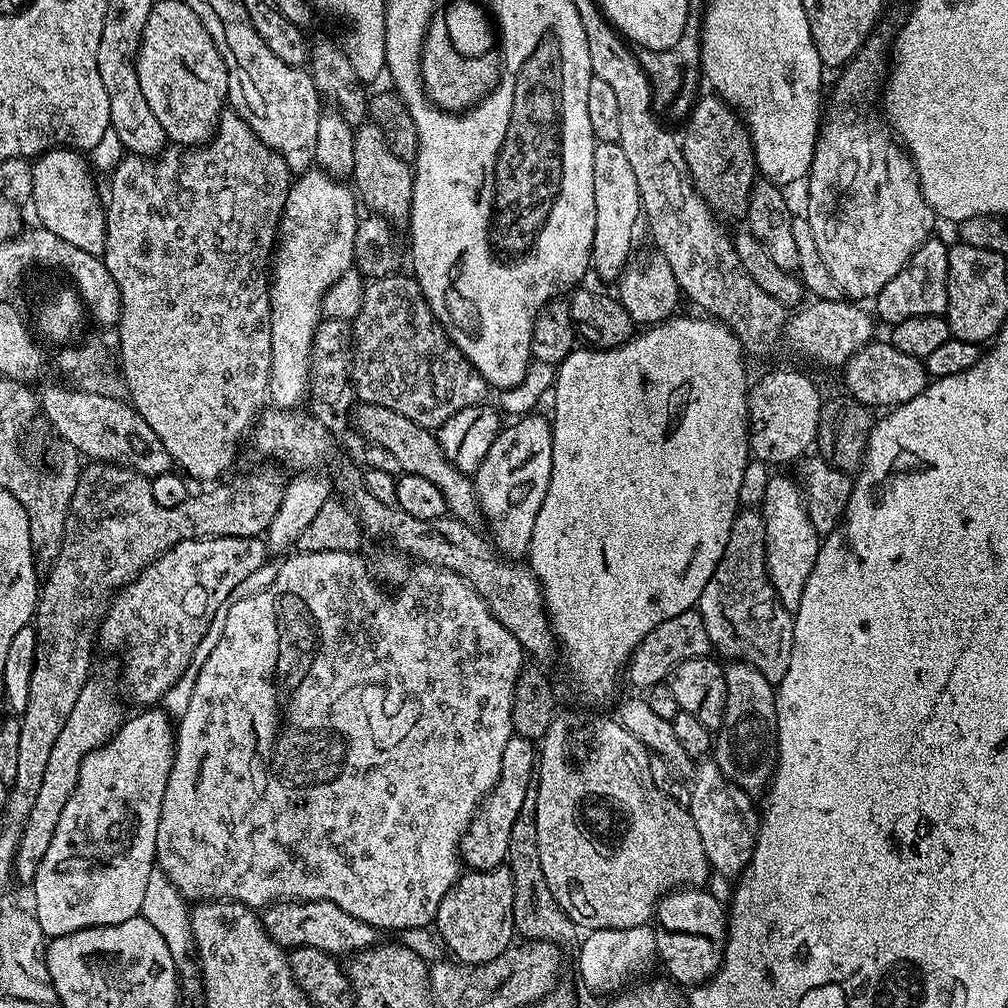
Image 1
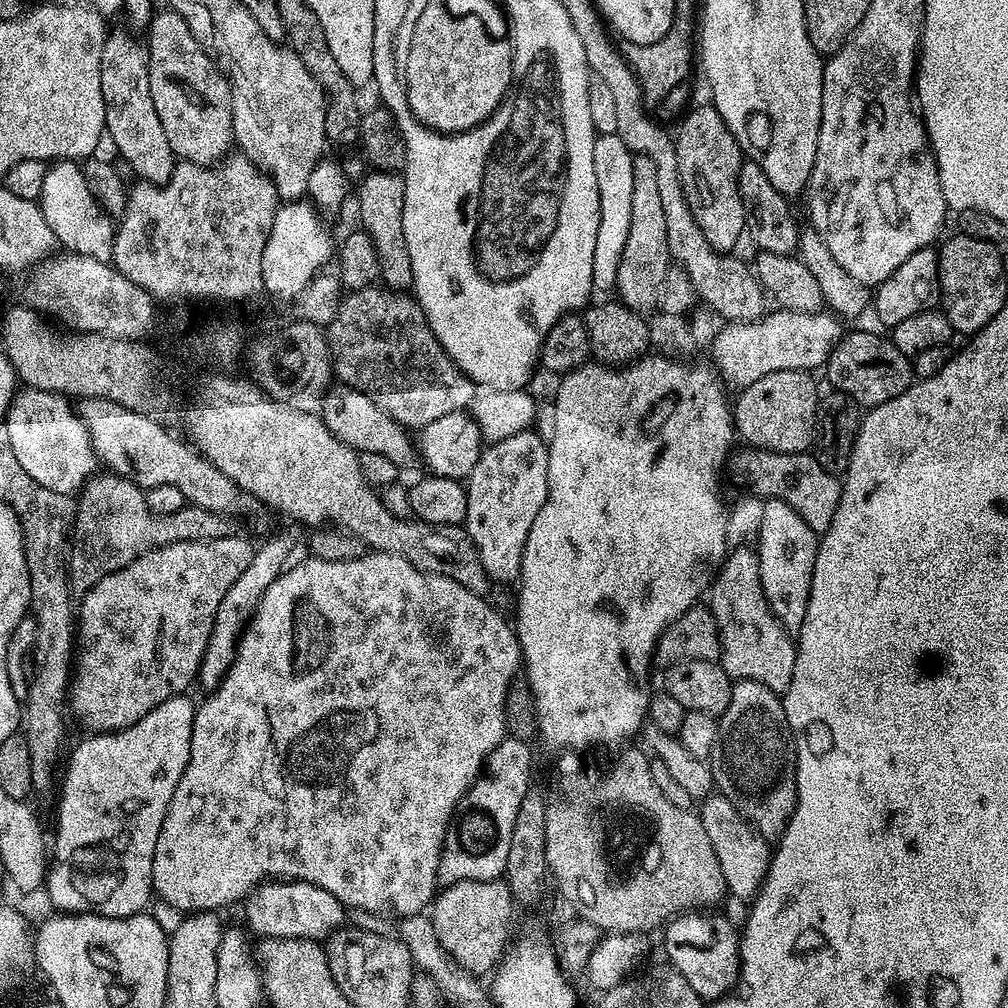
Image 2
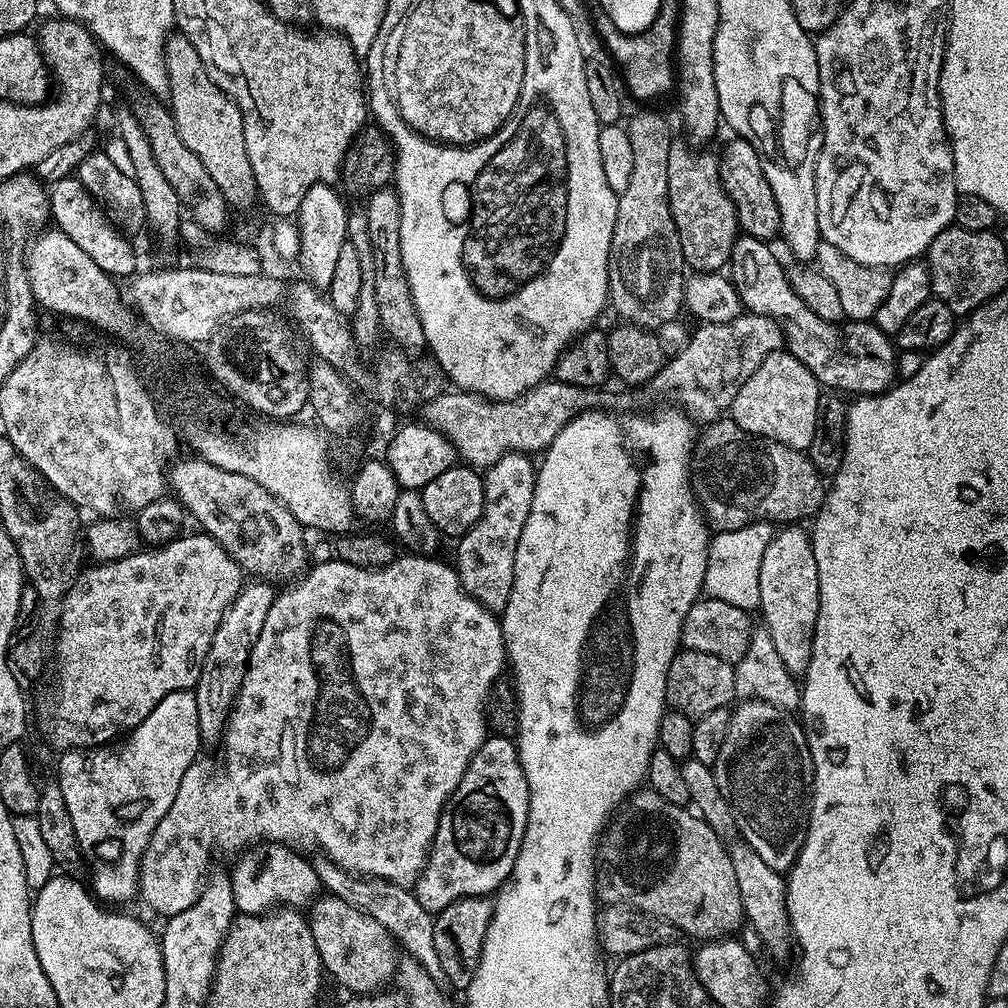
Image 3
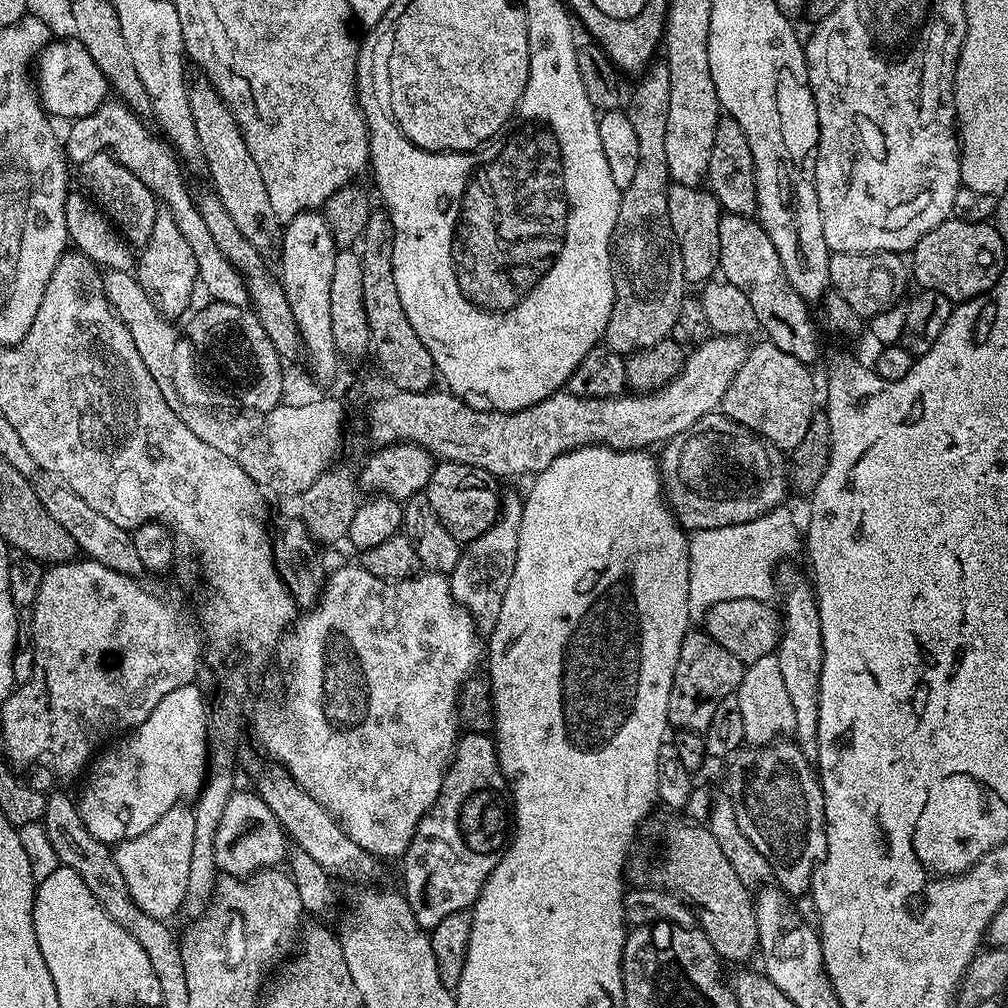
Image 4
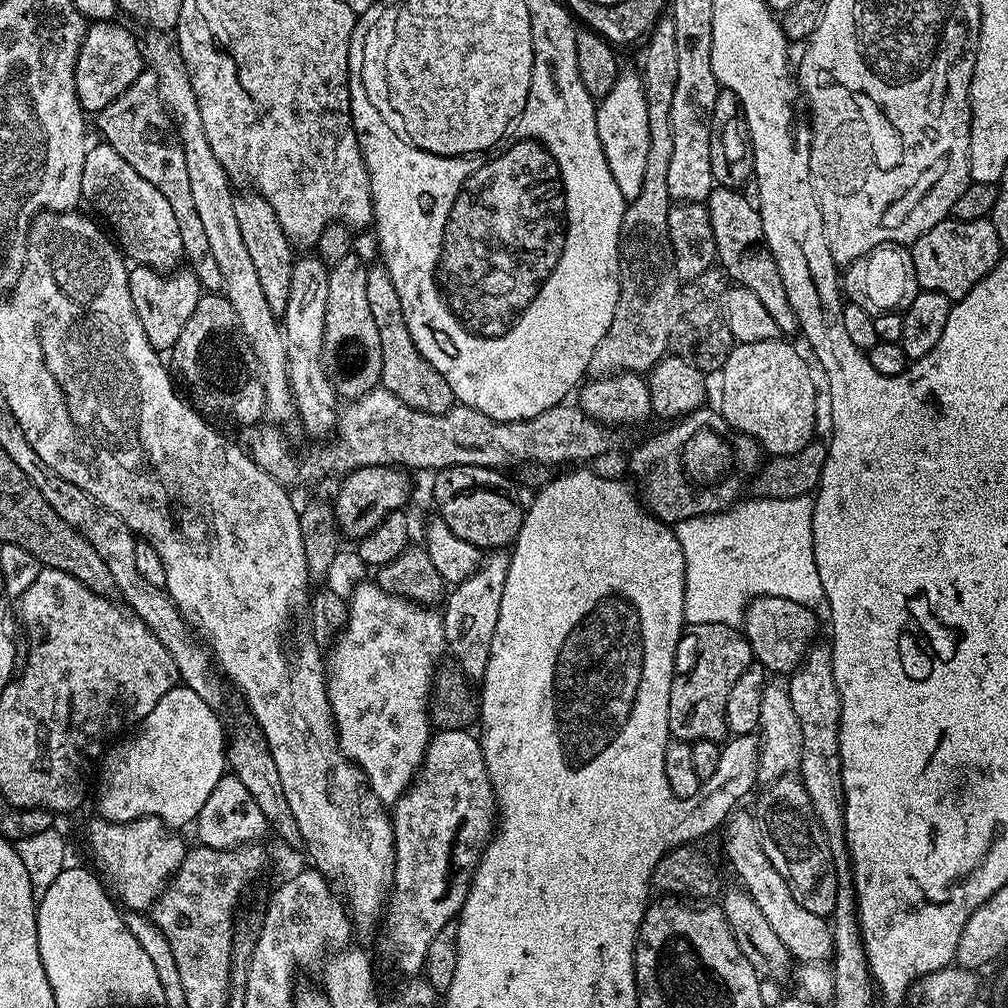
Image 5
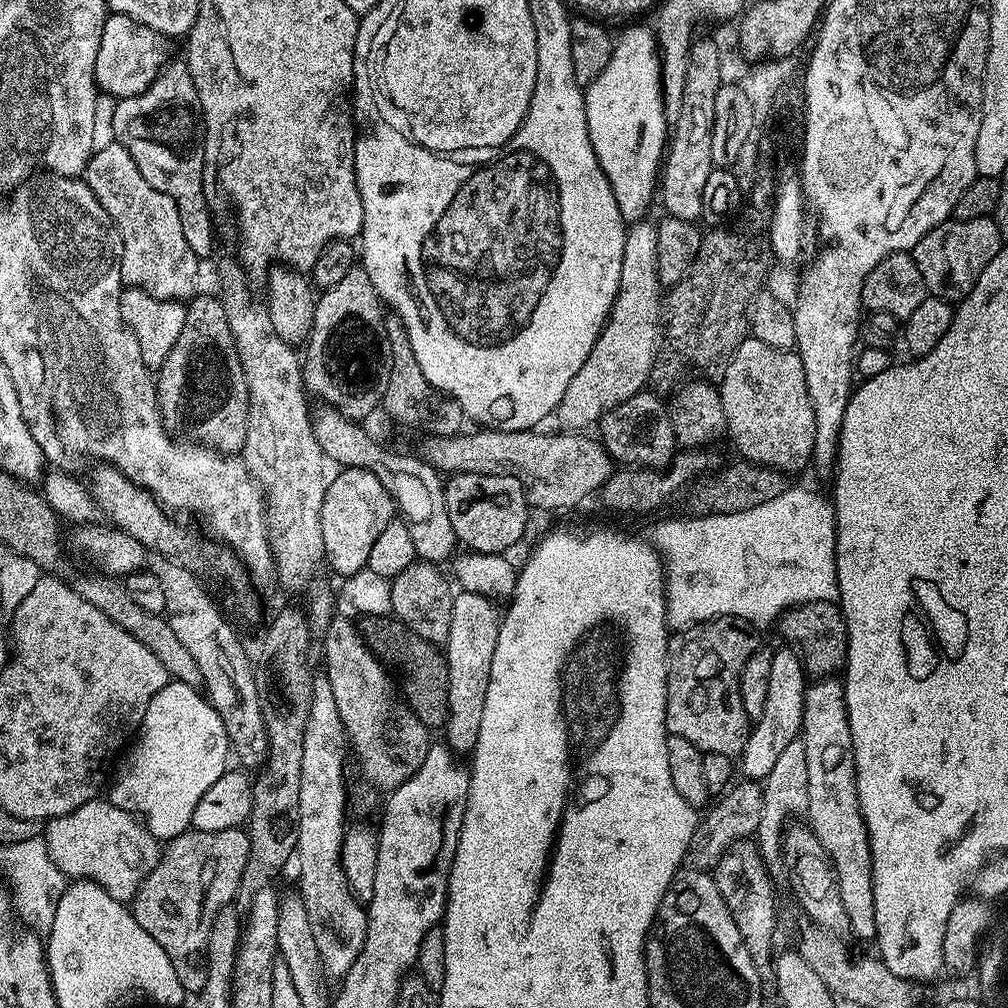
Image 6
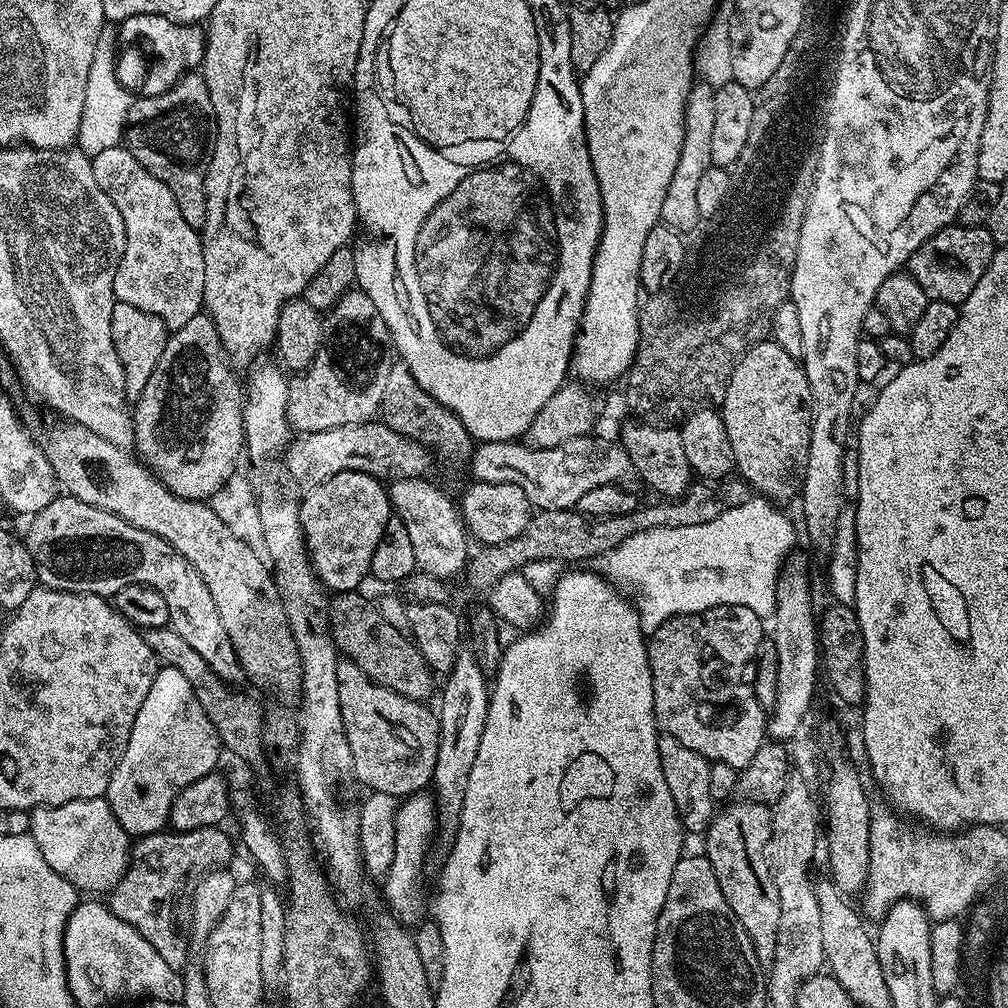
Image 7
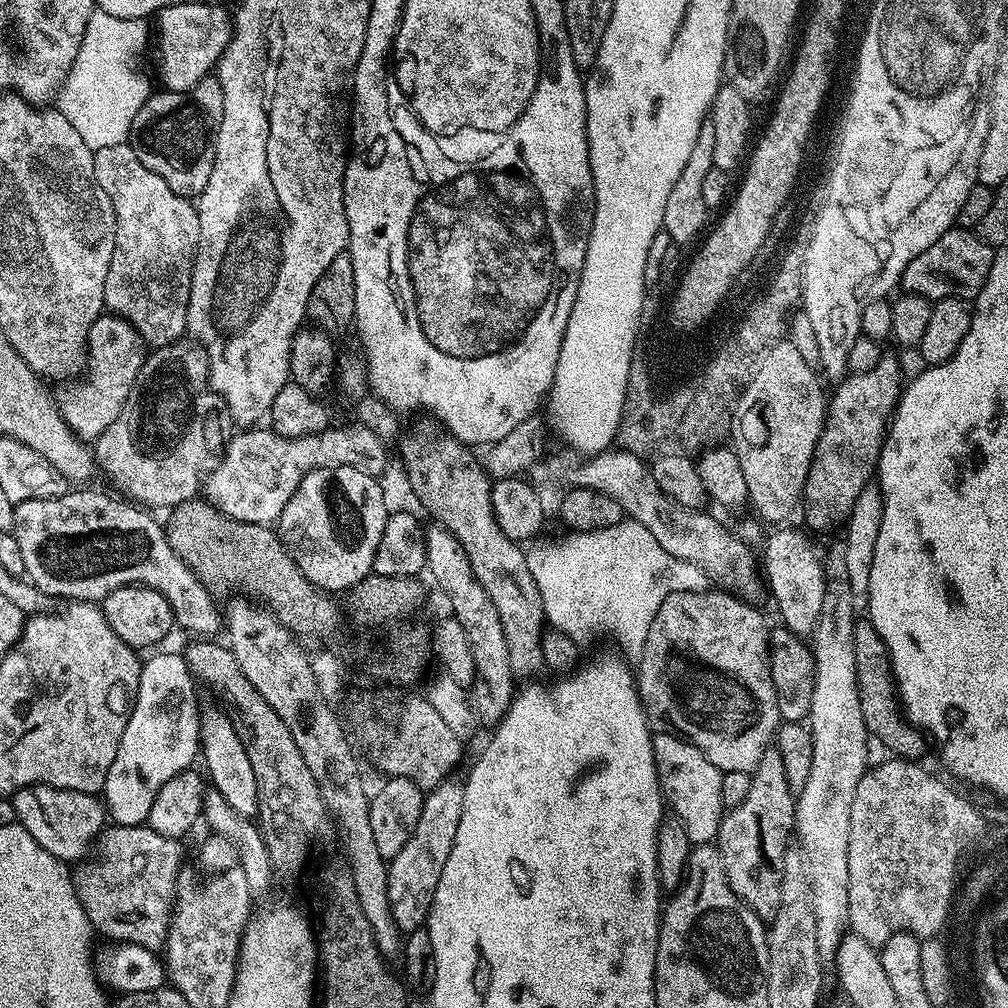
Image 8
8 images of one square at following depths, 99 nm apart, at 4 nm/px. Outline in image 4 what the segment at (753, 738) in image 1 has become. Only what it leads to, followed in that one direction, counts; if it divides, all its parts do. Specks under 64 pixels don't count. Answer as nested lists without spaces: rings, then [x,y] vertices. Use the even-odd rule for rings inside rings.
[[[780,738],[763,746],[741,747],[732,753],[727,764],[726,795],[732,800],[734,814],[738,814],[738,826],[742,826],[742,834],[746,834],[746,838],[754,842],[758,854],[766,858],[772,867],[771,879],[789,897],[795,898],[803,892],[805,895],[811,889],[812,873],[816,871],[818,862],[823,860],[828,845],[824,829],[824,791],[820,789],[820,777],[813,761],[799,744],[788,738]]]

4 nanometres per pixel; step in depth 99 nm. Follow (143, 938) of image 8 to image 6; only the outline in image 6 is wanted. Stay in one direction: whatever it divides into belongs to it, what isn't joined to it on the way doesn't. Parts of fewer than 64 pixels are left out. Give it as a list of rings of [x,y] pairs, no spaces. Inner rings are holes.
[[[243,827],[221,832],[189,830],[163,845],[159,862],[130,901],[132,917],[166,950],[185,993],[200,992],[206,982],[209,927],[216,913],[233,901],[249,858],[250,838]]]

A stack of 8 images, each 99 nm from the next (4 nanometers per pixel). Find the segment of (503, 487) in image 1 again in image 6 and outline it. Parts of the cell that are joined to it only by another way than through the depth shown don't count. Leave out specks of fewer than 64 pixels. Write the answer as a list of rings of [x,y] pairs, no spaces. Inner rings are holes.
[[[463,590],[457,591],[452,598],[450,610],[450,638],[443,649],[444,659],[448,662],[448,721],[442,735],[449,748],[457,754],[471,753],[478,742],[478,730],[482,727],[482,710],[486,706],[486,686],[490,686],[490,662],[494,662],[494,646],[498,646],[498,630],[502,612],[493,601],[482,594]]]

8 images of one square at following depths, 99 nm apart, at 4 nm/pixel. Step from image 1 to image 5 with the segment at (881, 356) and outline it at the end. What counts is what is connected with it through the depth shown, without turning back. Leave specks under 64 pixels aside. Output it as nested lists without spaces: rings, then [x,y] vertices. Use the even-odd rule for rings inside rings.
[[[713,187],[706,201],[708,213],[710,214],[710,226],[714,229],[714,242],[716,243],[716,258],[719,267],[722,269],[725,277],[733,285],[750,290],[758,294],[762,306],[770,313],[770,318],[774,318],[777,329],[781,333],[797,331],[796,315],[790,306],[790,298],[786,298],[786,286],[782,286],[782,278],[778,274],[778,266],[774,262],[772,252],[764,242],[764,231],[762,230],[762,218],[760,209],[751,199],[744,197],[745,193],[738,188]]]

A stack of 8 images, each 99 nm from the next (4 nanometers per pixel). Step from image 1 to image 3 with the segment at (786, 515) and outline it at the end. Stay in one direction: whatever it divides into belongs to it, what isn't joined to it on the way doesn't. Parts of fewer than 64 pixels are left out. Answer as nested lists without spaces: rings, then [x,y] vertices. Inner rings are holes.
[[[784,526],[773,531],[772,540],[762,554],[762,570],[758,570],[759,615],[764,615],[763,631],[770,634],[770,642],[778,649],[786,670],[794,677],[803,677],[810,666],[812,635],[818,618],[818,565],[814,563],[812,537],[800,526]]]

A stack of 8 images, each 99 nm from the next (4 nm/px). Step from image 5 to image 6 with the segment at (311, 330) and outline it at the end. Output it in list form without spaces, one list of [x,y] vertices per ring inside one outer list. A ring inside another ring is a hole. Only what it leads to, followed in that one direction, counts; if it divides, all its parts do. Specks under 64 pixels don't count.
[[[316,407],[311,409],[310,415],[314,438],[318,438],[322,454],[331,463],[333,460],[334,463],[340,464],[336,466],[364,468],[374,474],[378,482],[386,486],[386,494],[390,494],[390,498],[396,503],[397,513],[408,525],[417,557],[429,562],[441,562],[440,560],[444,559],[447,561],[457,551],[458,541],[454,526],[450,526],[450,514],[446,514],[444,480],[441,473],[419,455],[407,456],[404,452],[391,452],[390,449],[383,448],[378,441],[368,437],[363,423],[346,418],[336,408]]]

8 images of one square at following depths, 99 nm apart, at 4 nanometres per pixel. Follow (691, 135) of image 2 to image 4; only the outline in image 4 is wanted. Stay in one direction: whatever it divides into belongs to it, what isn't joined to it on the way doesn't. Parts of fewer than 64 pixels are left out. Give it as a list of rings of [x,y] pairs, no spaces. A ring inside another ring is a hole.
[[[672,184],[668,189],[668,209],[670,226],[682,254],[682,274],[689,285],[703,285],[717,275],[720,267],[720,247],[718,246],[718,222],[722,215],[720,203],[707,187],[691,188]]]

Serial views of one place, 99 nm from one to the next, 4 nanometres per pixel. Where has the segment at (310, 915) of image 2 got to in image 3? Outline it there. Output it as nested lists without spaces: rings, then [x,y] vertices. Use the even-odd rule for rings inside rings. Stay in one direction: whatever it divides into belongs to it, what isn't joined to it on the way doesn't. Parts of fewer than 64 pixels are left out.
[[[271,842],[249,851],[248,854],[249,856],[230,872],[230,891],[234,894],[237,913],[262,916],[281,906],[304,910],[321,895],[322,885],[315,863],[304,857],[307,855],[285,848],[283,844]]]

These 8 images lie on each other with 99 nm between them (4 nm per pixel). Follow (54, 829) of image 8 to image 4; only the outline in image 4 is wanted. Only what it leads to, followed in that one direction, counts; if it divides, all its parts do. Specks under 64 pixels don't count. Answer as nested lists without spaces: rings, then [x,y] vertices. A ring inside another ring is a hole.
[[[183,803],[175,804],[150,830],[115,845],[114,855],[118,870],[130,889],[130,898],[138,902],[150,918],[171,921],[172,915],[183,909],[184,899],[190,882],[190,853],[194,850],[194,811],[184,808]]]

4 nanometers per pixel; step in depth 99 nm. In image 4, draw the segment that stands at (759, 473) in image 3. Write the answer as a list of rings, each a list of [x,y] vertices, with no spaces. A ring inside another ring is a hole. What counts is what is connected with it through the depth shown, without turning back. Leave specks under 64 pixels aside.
[[[720,410],[694,422],[691,432],[683,432],[667,441],[662,451],[664,453],[658,456],[662,495],[672,509],[676,523],[689,533],[750,522],[763,512],[781,507],[785,503],[784,495],[790,492],[790,464],[787,459],[784,461],[785,453],[770,441],[763,440],[757,432],[734,422]]]

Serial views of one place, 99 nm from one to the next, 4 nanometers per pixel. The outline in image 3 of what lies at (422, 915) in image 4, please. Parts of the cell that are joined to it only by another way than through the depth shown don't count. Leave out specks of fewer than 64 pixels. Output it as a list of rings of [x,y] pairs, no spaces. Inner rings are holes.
[[[499,734],[489,735],[474,754],[474,758],[470,758],[470,766],[466,766],[462,782],[458,782],[442,810],[438,830],[428,851],[428,861],[414,885],[418,902],[422,902],[428,912],[435,914],[466,896],[491,897],[508,881],[508,876],[514,870],[527,821],[528,783],[520,765],[516,741]]]

